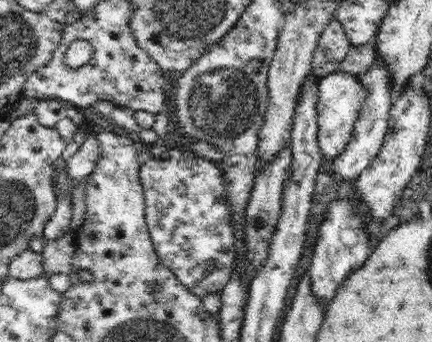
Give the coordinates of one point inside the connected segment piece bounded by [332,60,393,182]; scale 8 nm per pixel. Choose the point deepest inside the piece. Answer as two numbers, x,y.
370,129

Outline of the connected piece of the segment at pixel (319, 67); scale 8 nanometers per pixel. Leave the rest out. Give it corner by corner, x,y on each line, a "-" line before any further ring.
332,19
322,31
312,59
311,72
318,78
326,78
339,71
340,63
351,47
347,34
336,19

